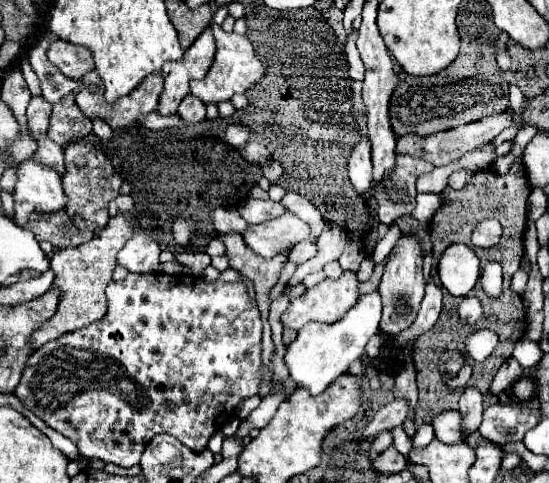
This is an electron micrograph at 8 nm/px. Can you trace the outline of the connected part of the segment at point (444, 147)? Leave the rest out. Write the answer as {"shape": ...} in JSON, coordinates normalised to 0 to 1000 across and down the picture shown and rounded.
{"shape":[[[920,228],[916,236],[894,236],[887,244],[876,244],[862,257],[832,261],[832,269],[811,269],[803,277],[781,277],[781,286],[767,286],[763,277],[738,277],[723,286],[723,319],[741,319],[752,327],[770,327],[792,344],[811,344],[832,327],[840,327],[847,315],[872,306],[880,298],[891,298],[905,277],[913,277],[920,265],[938,261],[938,240],[931,228]]]}

